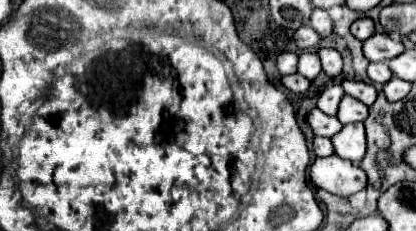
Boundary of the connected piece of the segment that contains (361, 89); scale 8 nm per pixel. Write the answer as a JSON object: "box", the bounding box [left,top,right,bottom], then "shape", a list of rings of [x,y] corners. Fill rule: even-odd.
{"box":[341,80,377,106],"shape":[[[343,80],[341,86],[343,86],[345,94],[361,100],[367,106],[371,106],[375,102],[375,98],[377,98],[377,90],[373,88],[373,84],[367,84],[363,80]]]}

